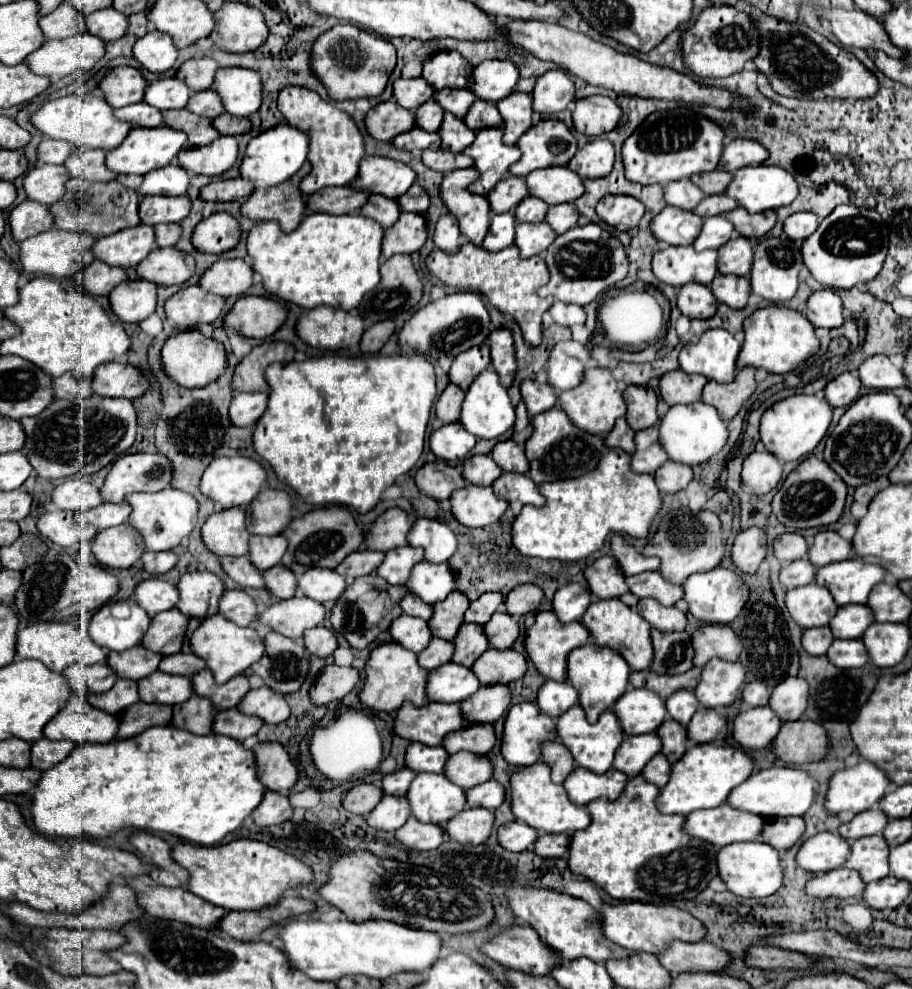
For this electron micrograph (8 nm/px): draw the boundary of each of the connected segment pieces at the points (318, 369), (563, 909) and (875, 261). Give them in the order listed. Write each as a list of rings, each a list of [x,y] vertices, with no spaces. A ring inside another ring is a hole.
[[[412,354],[412,356],[320,356],[320,358],[310,358],[304,362],[290,362],[290,364],[272,364],[266,370],[266,378],[270,382],[270,398],[268,398],[268,410],[260,418],[256,430],[254,430],[254,448],[256,452],[268,460],[280,480],[284,480],[290,488],[294,488],[304,502],[314,504],[314,506],[328,506],[328,504],[342,504],[348,508],[354,508],[360,514],[370,512],[382,492],[396,482],[398,476],[406,474],[422,456],[424,450],[424,436],[426,436],[426,426],[430,420],[430,410],[436,400],[436,374],[434,366],[422,356],[422,354]]]
[[[510,886],[506,890],[506,900],[514,916],[526,924],[530,924],[540,940],[556,950],[564,960],[572,958],[590,958],[594,962],[606,962],[616,958],[626,958],[628,950],[622,950],[614,942],[608,942],[600,932],[600,914],[584,900],[548,890],[548,888],[532,888],[532,886]]]
[[[842,204],[828,214],[812,236],[802,244],[802,258],[812,276],[834,290],[848,290],[856,284],[870,282],[884,266],[888,254],[888,230],[876,210]]]

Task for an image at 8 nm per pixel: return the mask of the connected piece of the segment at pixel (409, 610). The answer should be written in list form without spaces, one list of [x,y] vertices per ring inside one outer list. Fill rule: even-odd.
[[[406,594],[406,596],[402,598],[402,602],[400,602],[400,608],[404,610],[404,614],[408,614],[408,616],[418,616],[418,618],[422,618],[422,620],[432,618],[432,614],[434,614],[434,608],[432,608],[430,604],[426,604],[424,600],[416,598],[416,594]]]

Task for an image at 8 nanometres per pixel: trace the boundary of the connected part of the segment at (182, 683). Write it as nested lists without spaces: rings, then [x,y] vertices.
[[[154,672],[150,678],[142,678],[138,684],[140,684],[142,702],[180,704],[194,694],[192,680],[164,672]]]

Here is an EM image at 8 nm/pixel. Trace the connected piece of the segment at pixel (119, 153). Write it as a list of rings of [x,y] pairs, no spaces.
[[[158,126],[158,128],[132,128],[128,138],[114,150],[106,154],[106,166],[116,172],[116,174],[148,174],[156,168],[168,166],[178,152],[186,144],[186,134],[180,130],[172,130],[168,126]]]

